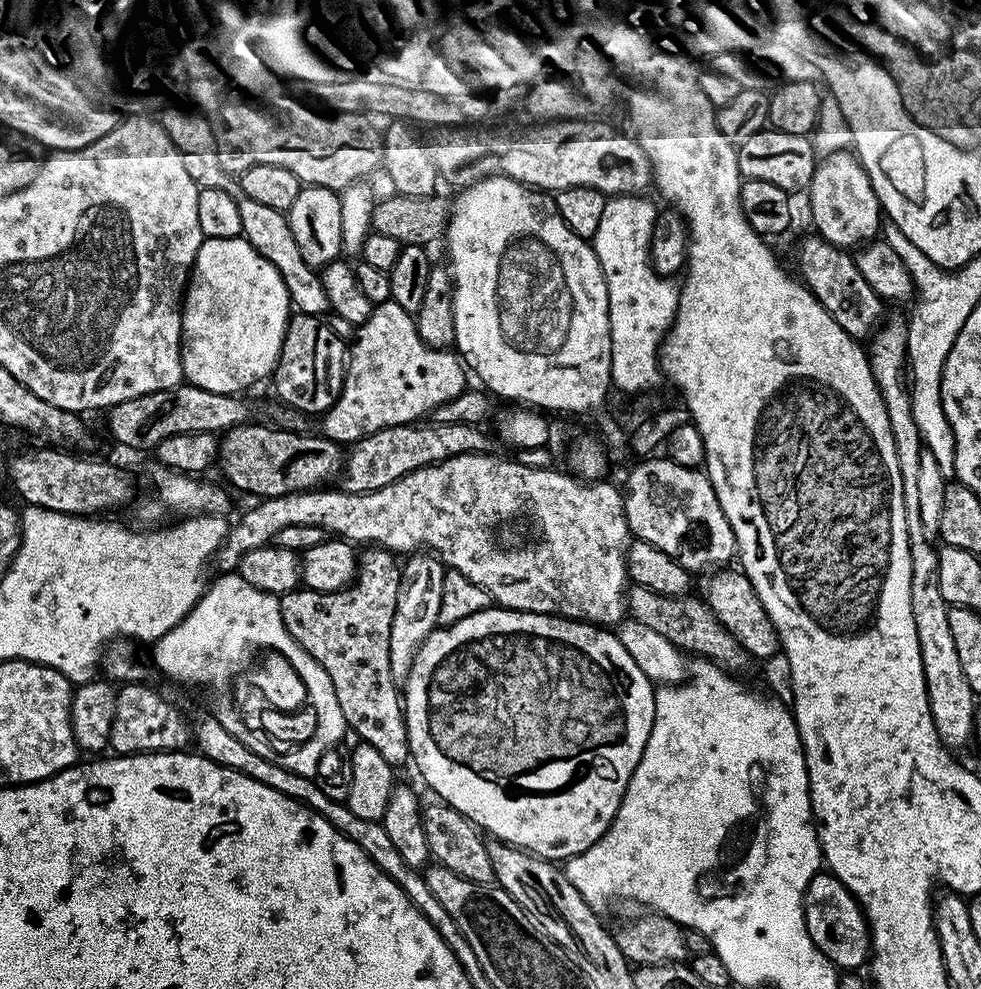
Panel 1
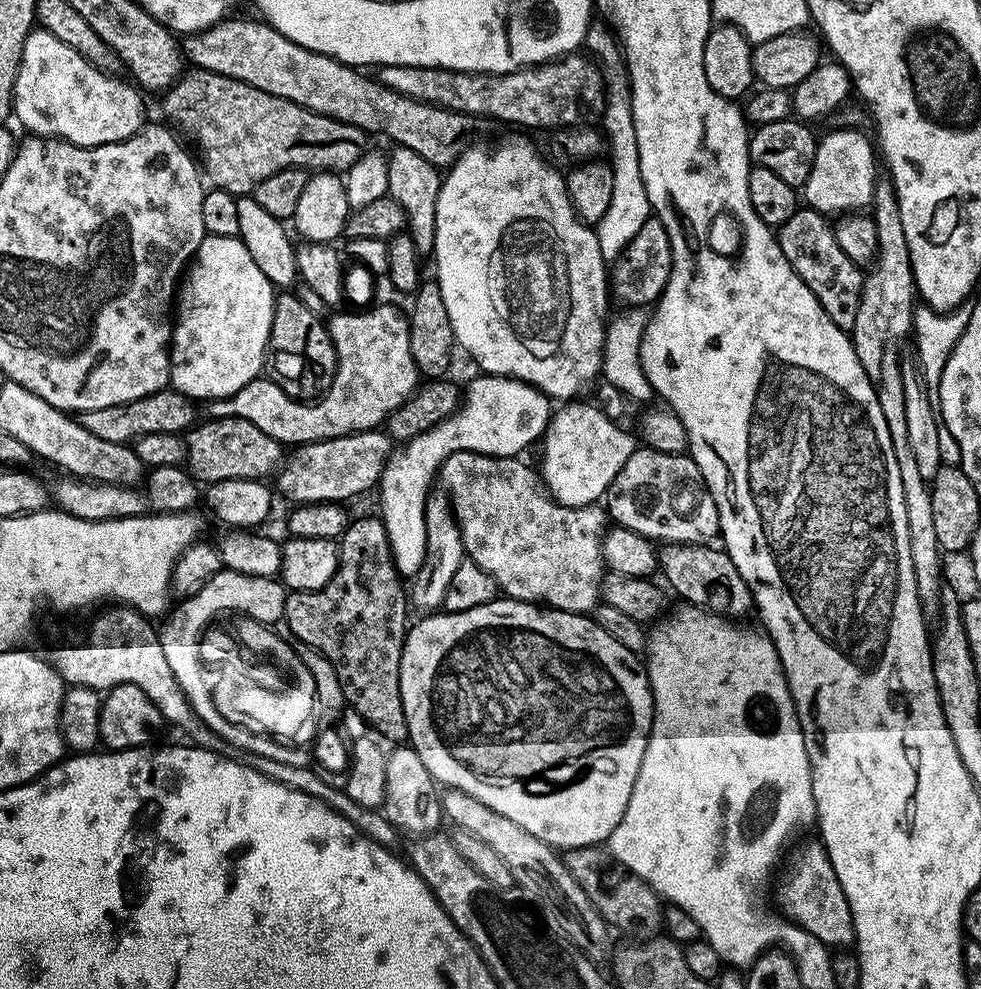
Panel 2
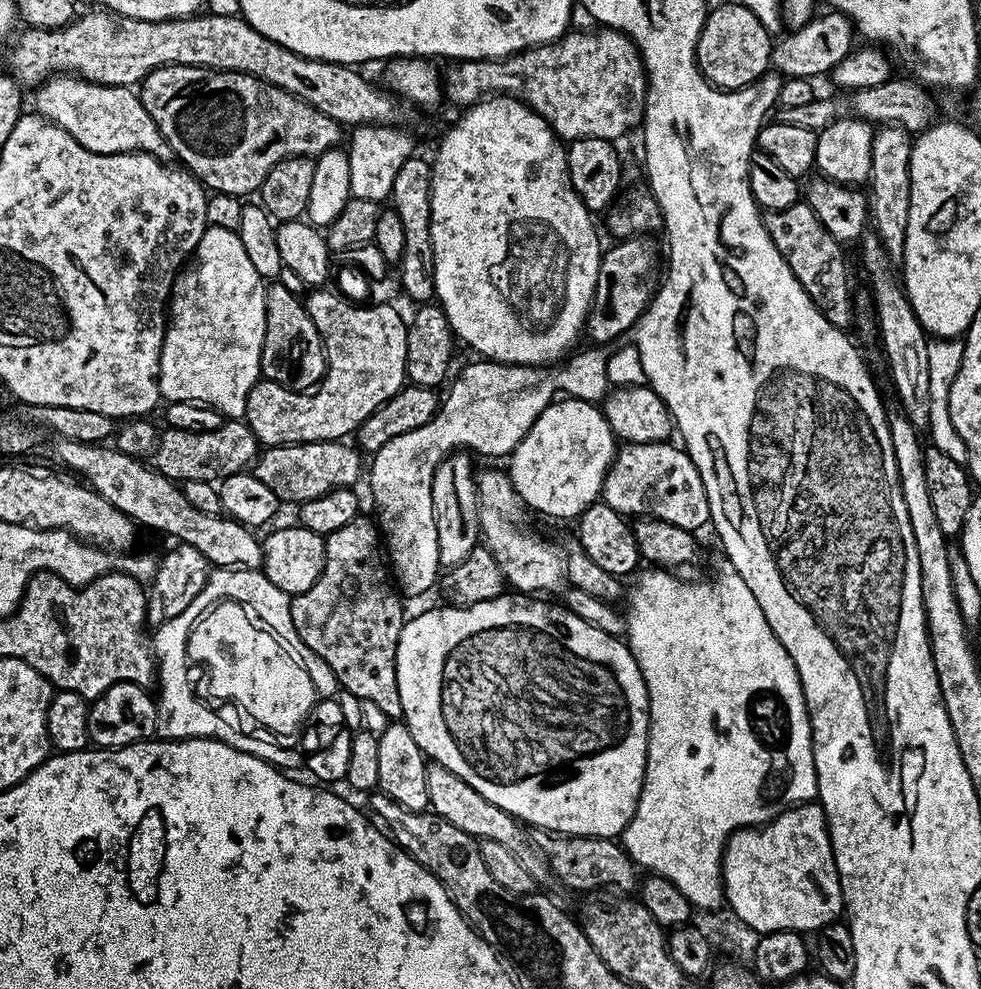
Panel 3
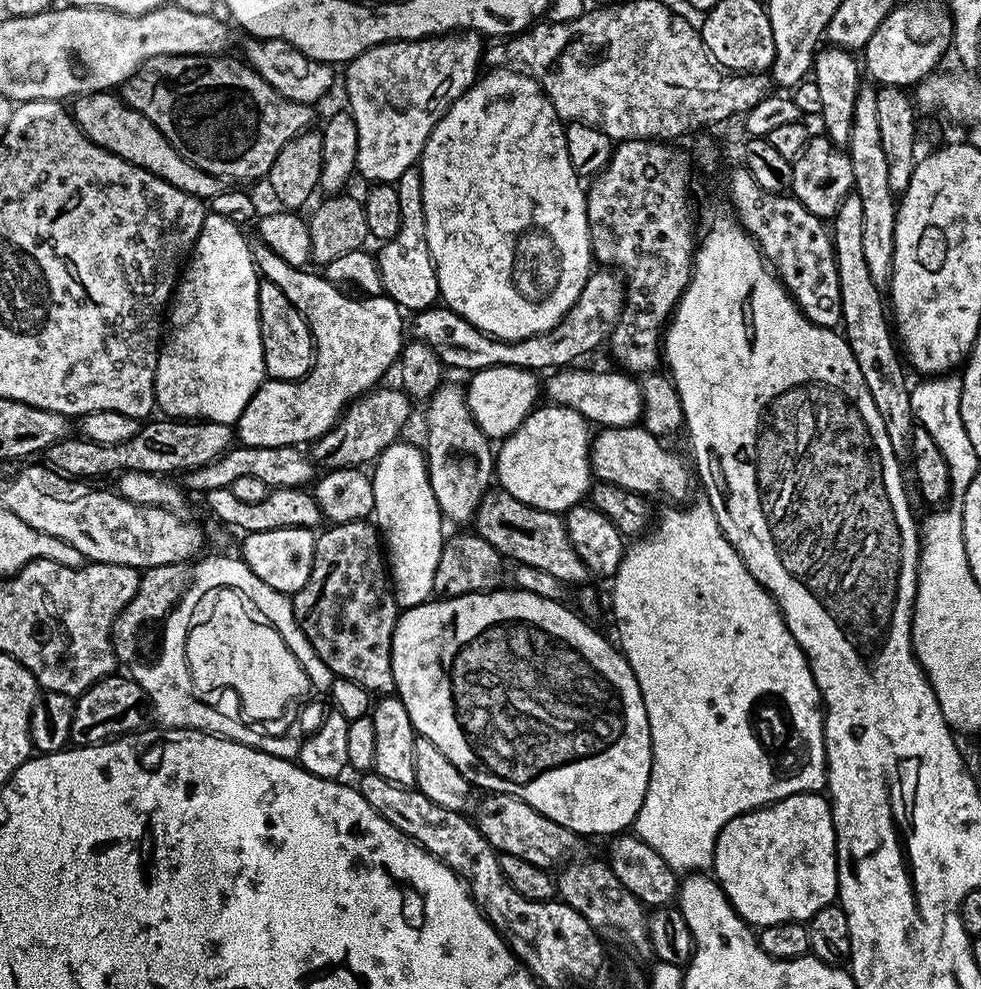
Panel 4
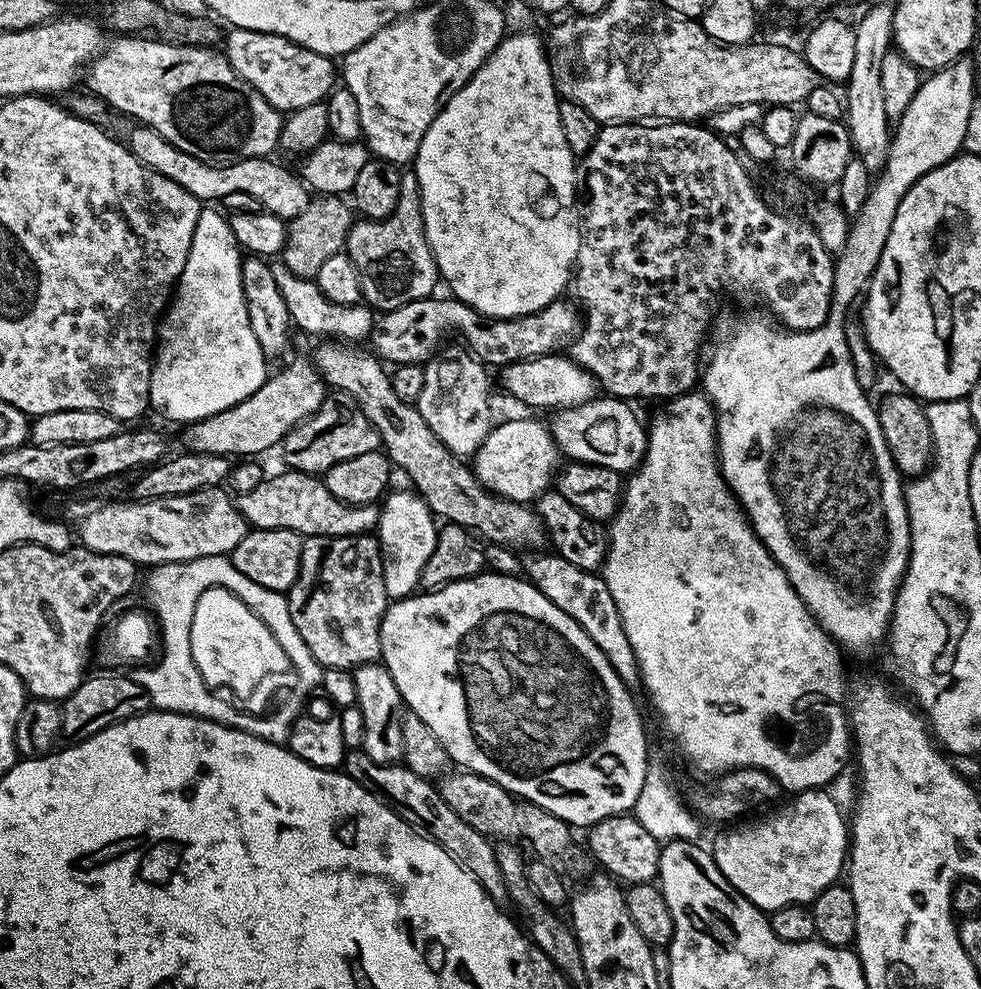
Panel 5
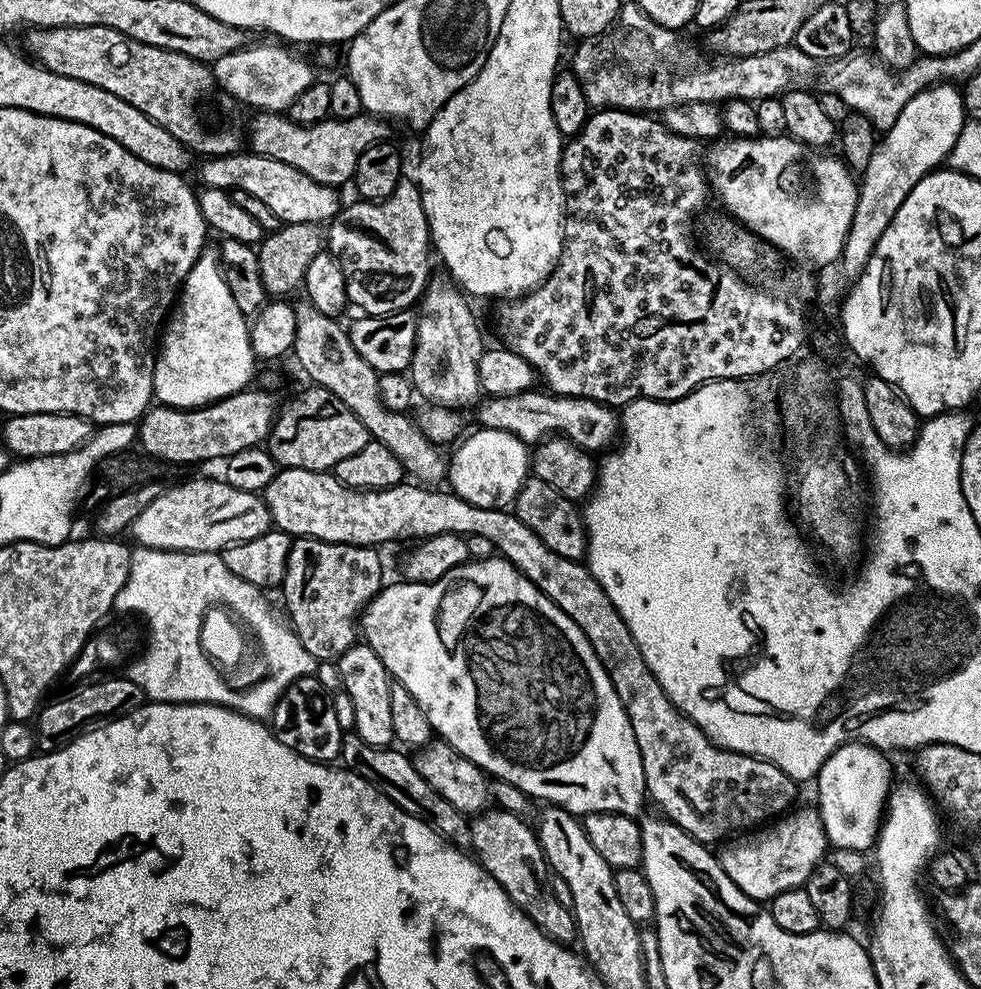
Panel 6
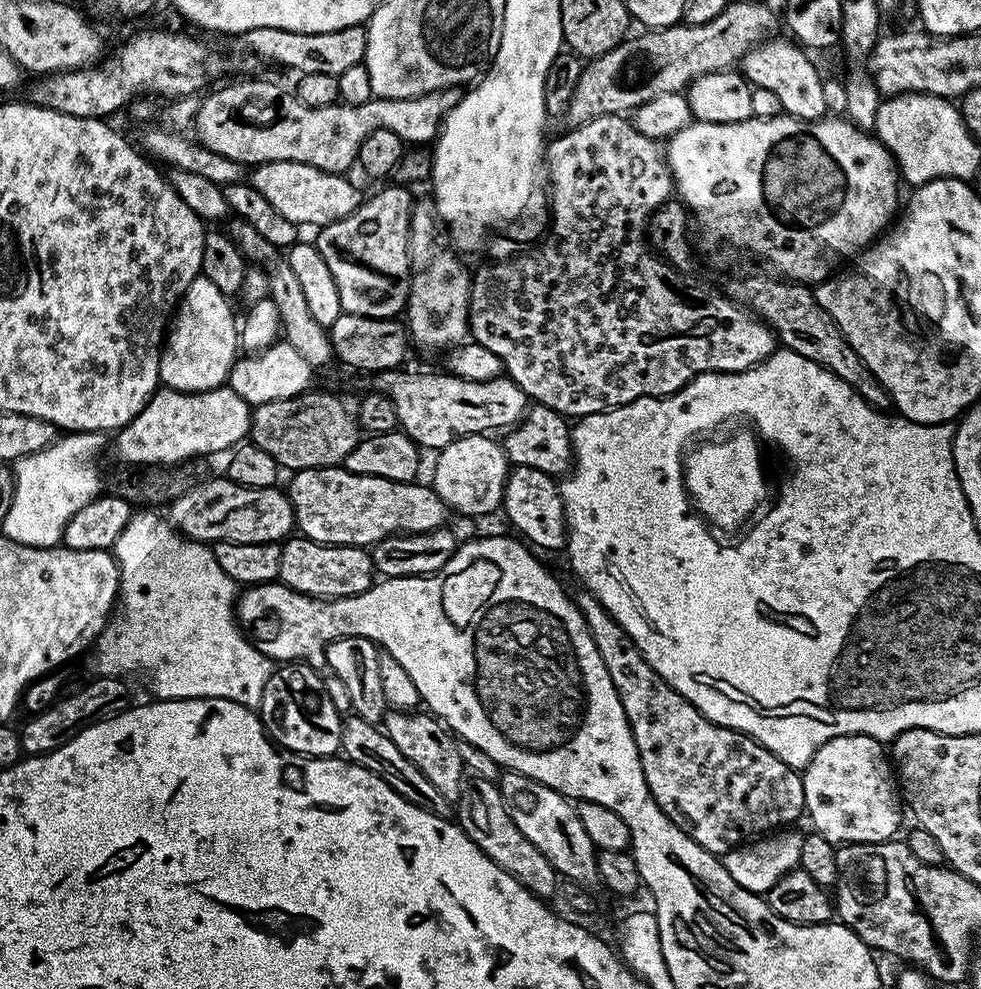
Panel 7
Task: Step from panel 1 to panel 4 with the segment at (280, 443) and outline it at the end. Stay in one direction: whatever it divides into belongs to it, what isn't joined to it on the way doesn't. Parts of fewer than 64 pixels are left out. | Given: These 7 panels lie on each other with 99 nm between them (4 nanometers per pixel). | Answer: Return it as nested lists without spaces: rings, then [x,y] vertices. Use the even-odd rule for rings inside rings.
[[[157,418],[141,423],[138,434],[114,446],[102,446],[83,438],[69,438],[51,444],[46,457],[64,476],[72,480],[96,480],[99,476],[112,476],[122,472],[154,472],[157,474],[183,474],[198,466],[206,466],[227,452],[234,444],[234,428],[213,420],[192,418]]]

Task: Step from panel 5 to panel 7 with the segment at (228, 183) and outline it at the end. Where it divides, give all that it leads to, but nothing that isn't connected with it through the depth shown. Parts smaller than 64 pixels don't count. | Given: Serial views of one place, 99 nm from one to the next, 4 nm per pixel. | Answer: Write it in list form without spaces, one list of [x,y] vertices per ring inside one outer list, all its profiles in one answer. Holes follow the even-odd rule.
[[[269,160],[267,164],[255,165],[250,172],[250,183],[258,190],[258,194],[262,194],[262,198],[266,198],[266,202],[270,202],[270,206],[274,206],[278,214],[282,214],[282,218],[290,218],[290,222],[297,226],[304,224],[323,226],[349,216],[361,204],[362,195],[360,196],[359,190],[347,180],[348,178],[347,175],[338,172],[323,172],[309,164],[289,160]]]

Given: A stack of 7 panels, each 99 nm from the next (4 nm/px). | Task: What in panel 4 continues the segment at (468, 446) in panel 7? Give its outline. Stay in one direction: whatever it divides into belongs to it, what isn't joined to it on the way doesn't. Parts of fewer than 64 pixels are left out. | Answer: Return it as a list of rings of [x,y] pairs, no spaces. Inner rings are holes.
[[[548,402],[545,405],[545,408],[536,406],[532,409],[525,420],[518,425],[515,432],[499,441],[494,452],[494,476],[499,487],[505,488],[510,494],[514,494],[514,498],[547,512],[564,514],[589,495],[594,483],[590,455],[593,433],[590,431],[588,421],[582,414],[564,408],[561,404]]]

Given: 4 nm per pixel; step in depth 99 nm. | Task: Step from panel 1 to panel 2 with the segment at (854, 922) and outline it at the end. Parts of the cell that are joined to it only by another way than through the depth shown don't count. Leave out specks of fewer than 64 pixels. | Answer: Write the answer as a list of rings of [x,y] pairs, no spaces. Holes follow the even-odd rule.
[[[812,838],[790,852],[783,865],[784,873],[783,868],[779,873],[780,885],[776,888],[776,900],[781,908],[779,911],[824,944],[836,950],[847,949],[856,939],[856,927],[852,921],[850,906],[846,902],[846,894],[838,882],[838,874],[834,874],[834,866],[823,844],[819,839]]]

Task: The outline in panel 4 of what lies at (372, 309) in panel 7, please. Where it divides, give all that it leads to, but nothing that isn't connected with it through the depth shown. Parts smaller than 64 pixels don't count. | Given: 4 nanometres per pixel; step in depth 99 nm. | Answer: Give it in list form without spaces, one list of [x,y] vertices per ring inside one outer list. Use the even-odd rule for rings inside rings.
[[[416,168],[406,170],[396,184],[402,198],[402,226],[394,238],[379,245],[380,252],[375,253],[376,265],[380,271],[380,287],[383,295],[400,305],[401,309],[415,314],[424,308],[433,307],[440,300],[438,274],[432,261],[432,255],[426,242],[426,218],[422,202],[422,182]]]

